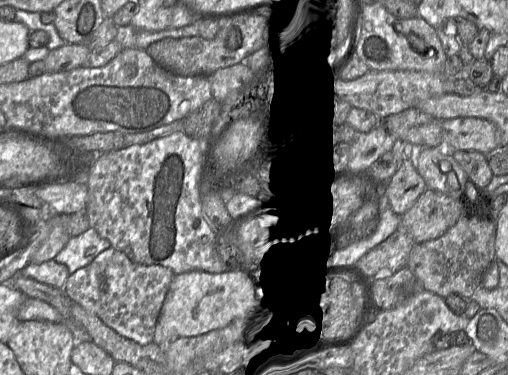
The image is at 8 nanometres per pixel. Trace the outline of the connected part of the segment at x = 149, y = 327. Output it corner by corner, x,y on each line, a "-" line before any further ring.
111,246
89,265
70,274
63,290
72,302
99,317
121,336
146,345
154,341
157,320
174,276
167,267
135,263

